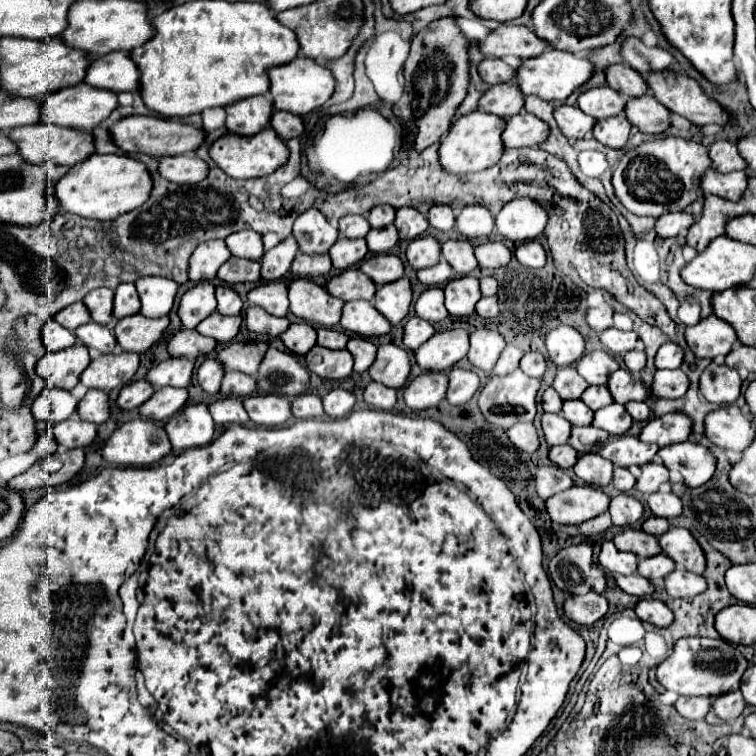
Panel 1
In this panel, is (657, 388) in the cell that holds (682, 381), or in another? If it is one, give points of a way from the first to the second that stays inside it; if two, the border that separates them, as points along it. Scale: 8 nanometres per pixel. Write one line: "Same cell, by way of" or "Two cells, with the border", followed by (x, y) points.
Same cell, by way of (665, 379)

